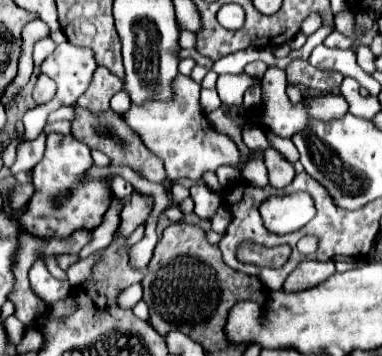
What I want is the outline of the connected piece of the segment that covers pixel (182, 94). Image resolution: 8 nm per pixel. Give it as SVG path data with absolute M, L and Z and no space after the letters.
M181 74L179 80L175 80L175 100L171 100L171 104L131 104L131 110L125 114L131 130L141 138L143 144L147 144L147 150L163 162L169 182L185 178L197 182L205 170L217 170L219 166L243 170L251 158L241 156L235 142L229 136L213 130L209 120L205 120L199 104L199 90L201 86L191 76Z

